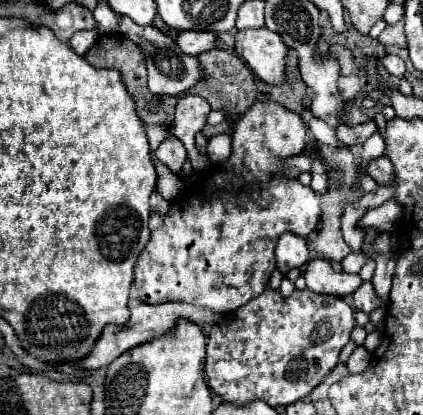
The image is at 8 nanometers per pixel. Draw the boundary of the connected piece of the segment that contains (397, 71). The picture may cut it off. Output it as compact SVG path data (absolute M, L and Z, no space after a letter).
M394 54L384 56L384 58L382 58L382 66L386 68L386 72L388 72L390 76L394 76L394 78L404 78L406 66L404 66L404 60L402 60L400 56L394 56Z

